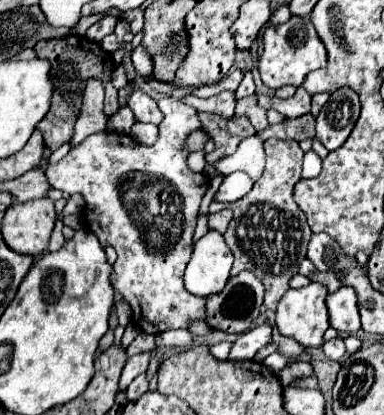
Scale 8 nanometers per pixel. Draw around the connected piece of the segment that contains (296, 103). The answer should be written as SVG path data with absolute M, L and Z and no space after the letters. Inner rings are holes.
M298 87L296 93L290 99L278 99L278 97L268 97L268 95L258 95L258 103L264 109L276 109L284 117L302 117L310 113L310 93L304 87Z

